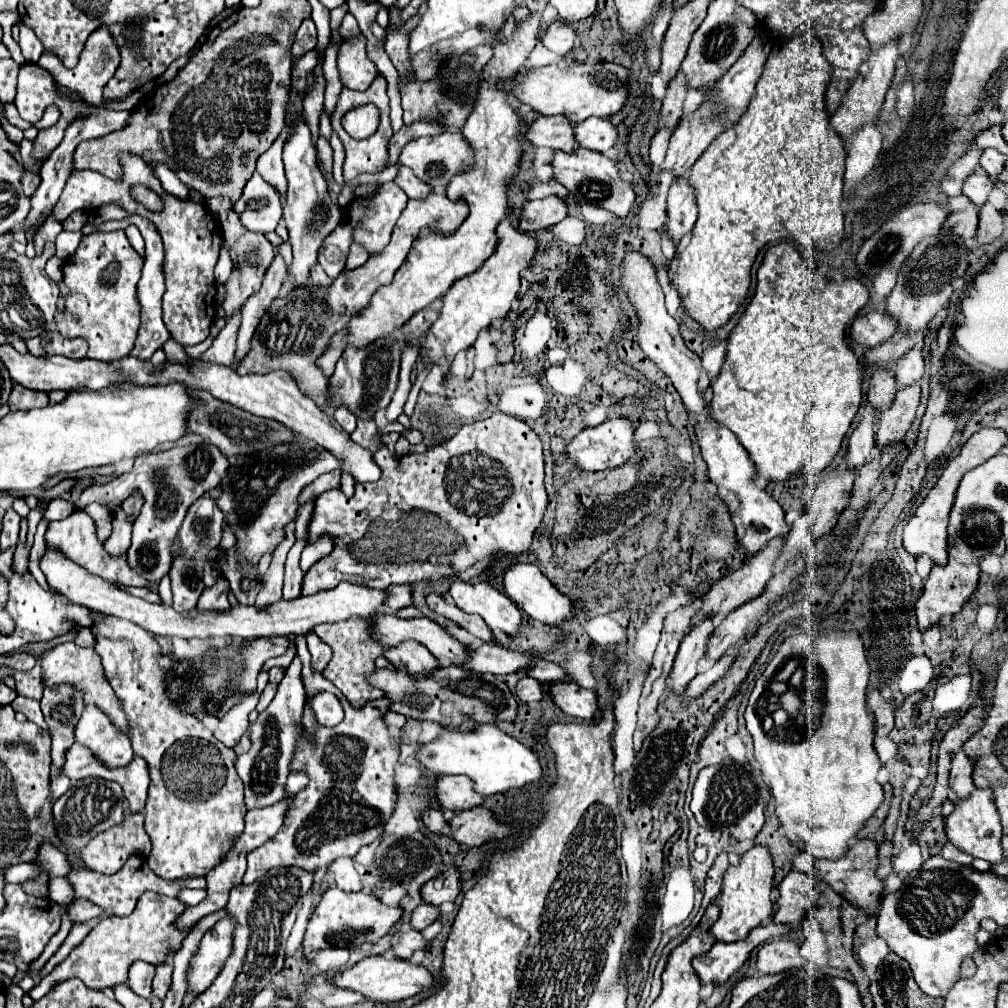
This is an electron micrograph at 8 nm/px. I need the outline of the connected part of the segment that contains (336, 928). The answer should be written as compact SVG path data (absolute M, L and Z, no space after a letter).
M328 889L322 895L322 899L320 899L310 923L308 923L308 929L304 933L304 941L302 941L304 953L310 955L314 951L332 947L330 937L336 937L336 935L344 937L344 941L338 945L358 945L364 941L374 943L380 937L384 937L392 929L392 925L396 921L400 921L400 917L402 917L400 907L388 907L372 893L364 893L364 891L344 893L340 889Z

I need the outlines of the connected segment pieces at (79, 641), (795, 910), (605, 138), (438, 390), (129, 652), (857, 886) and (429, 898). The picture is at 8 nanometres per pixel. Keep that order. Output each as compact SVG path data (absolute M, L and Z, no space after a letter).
M78 627L76 635L74 635L74 641L80 647L92 647L92 631L84 629L84 627Z
M790 871L778 885L778 911L774 913L774 923L790 925L802 923L804 917L814 909L818 899L816 881L800 871Z
M590 117L576 125L576 141L580 147L596 149L596 151L608 151L616 145L618 129L610 119L598 119Z
M433 366L422 384L421 391L426 391L430 395L442 395L444 397L446 396L446 390L443 386L443 380L441 369L438 366Z
M104 615L96 617L92 631L96 639L94 649L102 657L104 675L108 677L116 695L122 699L128 713L132 729L132 749L148 763L150 769L152 783L144 809L146 833L152 839L152 853L148 855L148 865L156 875L164 879L180 879L186 875L206 877L216 865L226 859L226 855L244 831L244 785L234 767L236 753L222 745L198 717L182 713L180 705L168 697L166 669L158 663L162 651L152 633L144 631L132 621Z
M858 839L844 857L840 859L818 859L816 861L820 879L826 881L838 895L842 895L846 901L856 905L858 909L866 911L868 915L876 913L876 907L880 903L882 895L882 881L876 877L878 867L878 843L874 839Z
M450 865L448 871L440 873L438 877L430 879L422 887L422 897L430 905L442 905L444 901L454 901L460 893L460 869L456 865Z

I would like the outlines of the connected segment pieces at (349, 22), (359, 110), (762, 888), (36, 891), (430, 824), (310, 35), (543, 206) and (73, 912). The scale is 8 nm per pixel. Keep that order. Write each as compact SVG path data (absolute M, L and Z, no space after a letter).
M348 13L348 15L342 19L340 35L342 35L344 39L350 39L350 37L358 37L358 35L360 35L360 27L358 27L358 21L356 21L354 15Z
M374 103L354 107L354 139L368 139L380 125L380 109Z
M754 845L748 853L742 855L738 867L728 867L724 873L724 885L720 893L720 917L716 925L710 927L710 935L716 937L716 941L740 941L746 939L748 933L762 923L762 919L772 915L772 859L766 847Z
M42 875L34 881L28 881L24 883L24 891L30 893L30 895L36 895L36 897L46 897L48 895L48 877Z
M428 809L428 811L424 811L424 813L422 813L422 821L424 821L426 827L428 827L430 831L434 831L434 833L448 833L448 829L450 829L444 813L438 811L438 809Z
M304 19L296 33L296 41L292 47L292 59L300 57L300 53L312 51L314 47L316 47L316 25L312 19Z
M546 197L538 201L528 201L522 209L520 229L522 231L538 231L548 229L568 217L568 205L560 197Z
M78 899L78 901L74 901L74 905L68 909L68 917L72 919L72 921L90 921L92 917L98 917L98 915L102 915L104 911L98 907L98 905L94 905L92 901L88 901L88 899Z

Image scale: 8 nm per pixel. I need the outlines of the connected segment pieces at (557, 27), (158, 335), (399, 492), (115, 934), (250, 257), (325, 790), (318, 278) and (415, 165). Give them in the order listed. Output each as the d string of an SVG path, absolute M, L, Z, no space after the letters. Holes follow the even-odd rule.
M554 21L552 25L548 25L540 43L550 51L554 51L556 55L566 55L576 45L576 39L578 39L578 33L568 23Z
M132 215L124 221L118 221L118 223L104 223L104 225L88 225L84 227L84 233L88 231L114 231L114 229L124 229L126 225L134 223L144 241L146 241L146 257L144 257L144 269L142 269L142 277L138 281L138 297L140 297L140 305L142 305L142 323L140 323L140 331L138 331L138 339L136 339L136 345L132 349L130 355L136 355L140 359L150 359L152 353L164 345L164 341L168 339L168 329L162 321L162 295L164 295L164 249L162 249L162 241L160 241L160 233L156 229L156 225L150 221L150 219L142 219L140 215Z
M496 413L484 421L464 425L452 439L430 447L424 453L410 451L396 457L392 445L380 445L374 453L376 465L382 469L382 477L376 483L356 483L354 495L348 499L340 489L322 493L314 501L312 519L308 523L308 545L318 537L328 535L334 541L330 555L314 563L306 575L307 584L302 584L302 595L333 589L340 579L354 583L366 583L372 587L388 587L418 581L440 581L444 577L458 577L472 581L488 567L496 563L498 555L520 555L532 545L536 529L542 525L548 495L544 489L544 455L542 441L536 431L520 419L504 413ZM384 509L400 509L396 521L384 521ZM340 553L348 553L362 567L374 567L376 575L342 573L338 559Z
M144 893L136 905L136 909L126 917L104 917L86 937L84 941L72 949L72 953L52 969L36 987L30 990L30 997L38 1001L44 997L54 983L78 977L90 989L104 989L112 985L126 983L126 971L132 961L144 959L148 963L164 963L168 955L180 949L182 939L188 935L186 931L178 931L172 927L174 919L186 909L178 899L170 899L158 893Z
M228 213L228 219L226 223L222 223L222 231L224 231L224 239L226 239L226 245L230 249L230 255L232 255L232 261L236 263L236 269L234 273L230 275L230 279L226 281L226 299L222 301L222 307L226 311L226 315L232 315L238 307L244 305L244 301L256 293L256 289L260 289L260 281L268 269L268 265L272 263L272 257L274 257L274 249L270 245L270 241L262 235L262 233L252 233L248 229L244 229L240 225L240 219L236 217L236 213Z
M289 635L287 638L296 643L296 651L302 659L306 693L332 691L342 703L344 719L336 727L320 727L316 725L316 719L312 719L312 713L308 713L308 705L304 707L304 729L308 729L308 737L300 739L292 771L306 771L310 783L296 795L280 833L248 855L248 869L242 879L244 885L254 883L270 869L298 867L316 873L328 869L338 857L354 857L360 847L370 845L384 835L384 825L396 803L396 765L402 741L392 739L388 735L388 725L384 723L384 713L390 709L390 701L382 697L370 701L360 711L352 709L342 691L320 671L312 669L304 635Z
M318 263L312 265L312 269L310 269L310 285L318 287L318 285L330 285L330 283L332 283L332 279L324 273L324 269Z
M444 131L444 133L436 135L436 137L414 139L400 153L402 165L410 167L422 181L430 183L438 191L446 189L446 185L450 183L452 177L460 175L462 171L468 171L474 165L474 159L476 159L474 157L474 149L472 149L472 145L468 145L466 137L460 131L456 131L456 133Z

